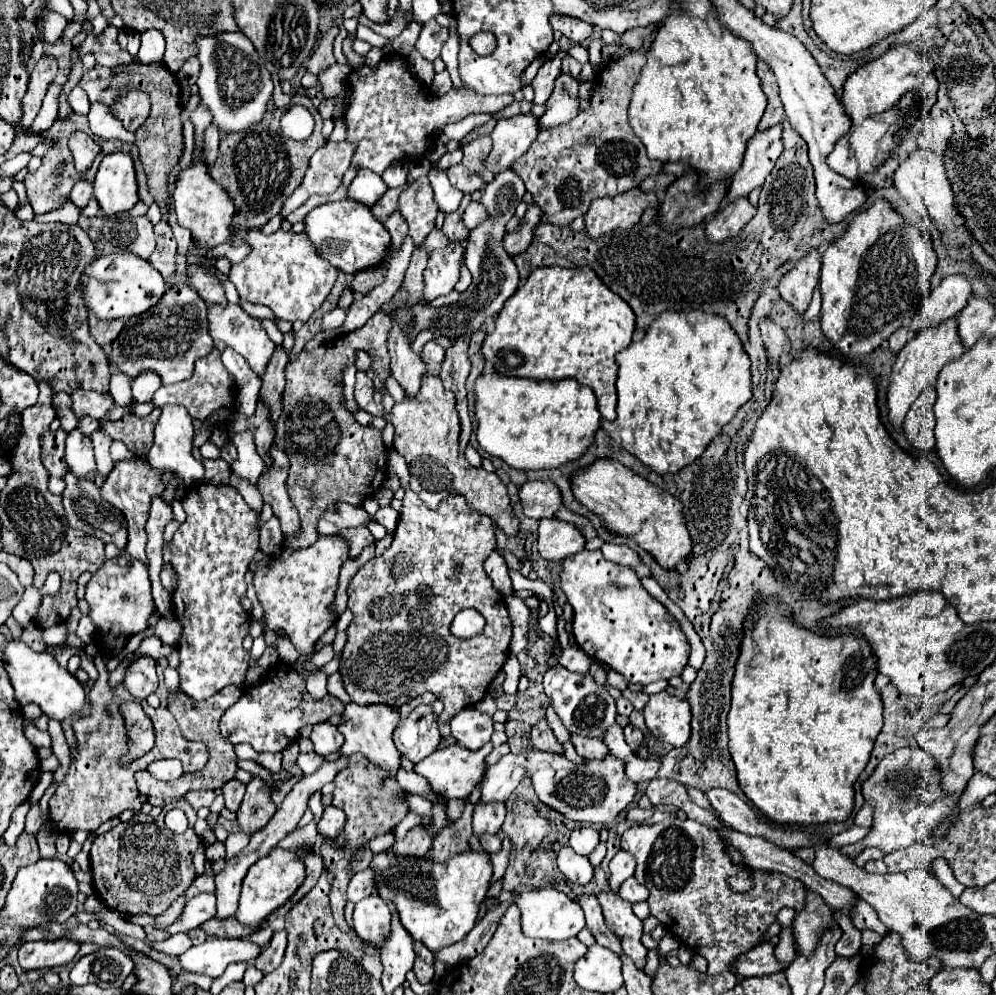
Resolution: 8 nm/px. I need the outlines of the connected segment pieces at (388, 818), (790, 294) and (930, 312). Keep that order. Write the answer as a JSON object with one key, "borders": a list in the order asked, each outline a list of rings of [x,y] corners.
{"borders":[[[[349,755],[347,767],[339,771],[333,783],[333,805],[343,809],[347,815],[347,823],[341,833],[343,843],[347,843],[347,851],[359,851],[359,847],[367,845],[375,835],[385,835],[407,815],[407,805],[401,803],[403,793],[397,781],[373,763],[369,763],[365,755]]],[[[809,251],[779,283],[781,297],[801,315],[807,311],[813,291],[819,285],[819,271],[821,271],[821,259],[819,251]]],[[[949,275],[935,287],[927,299],[923,301],[921,309],[913,317],[911,331],[919,333],[927,327],[937,327],[945,319],[955,317],[971,297],[971,283],[965,275]]]]}

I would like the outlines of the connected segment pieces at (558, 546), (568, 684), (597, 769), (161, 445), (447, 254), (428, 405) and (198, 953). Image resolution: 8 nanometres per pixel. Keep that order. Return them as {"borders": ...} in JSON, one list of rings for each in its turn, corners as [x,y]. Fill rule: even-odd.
{"borders":[[[[551,517],[551,519],[539,521],[537,545],[539,545],[539,553],[543,559],[561,561],[567,555],[583,551],[585,539],[579,527],[575,527],[573,523]]],[[[559,663],[545,673],[545,695],[551,699],[555,713],[559,715],[561,723],[569,733],[577,733],[583,737],[597,737],[603,739],[607,729],[615,725],[617,709],[615,699],[599,685],[595,685],[591,675],[577,675],[561,667]]],[[[533,751],[529,755],[503,755],[497,765],[489,767],[481,785],[481,803],[505,803],[521,779],[533,779],[539,799],[551,809],[563,813],[571,821],[607,825],[611,823],[635,797],[635,783],[623,773],[621,759],[609,755],[605,761],[587,761],[587,765],[575,765],[565,755]]],[[[165,405],[161,407],[161,417],[155,427],[155,443],[151,451],[147,453],[147,461],[151,467],[161,469],[161,471],[173,471],[185,479],[187,487],[193,487],[197,483],[203,483],[203,465],[191,455],[191,445],[193,445],[193,425],[191,425],[191,415],[187,415],[185,407],[179,405]]],[[[449,243],[441,251],[433,251],[431,259],[427,261],[425,271],[425,287],[423,287],[423,301],[431,303],[433,299],[447,295],[455,289],[459,281],[459,265],[461,265],[461,247],[459,243]]],[[[357,371],[355,383],[355,399],[359,407],[371,415],[379,415],[393,423],[395,439],[393,447],[399,455],[405,457],[411,473],[411,489],[419,495],[419,499],[427,507],[439,507],[439,503],[449,493],[459,493],[467,499],[467,505],[477,513],[485,513],[493,519],[493,523],[507,535],[515,537],[519,533],[519,519],[511,513],[511,503],[507,497],[507,487],[499,479],[497,473],[489,473],[485,469],[473,467],[465,453],[459,447],[461,421],[457,413],[457,399],[453,391],[447,391],[439,377],[425,375],[421,391],[415,399],[407,397],[403,403],[395,403],[391,413],[383,411],[381,403],[373,399],[373,383],[365,375],[365,371]]],[[[207,937],[205,943],[193,945],[189,951],[179,955],[183,971],[221,977],[227,965],[237,961],[253,961],[261,953],[261,947],[243,939],[217,939]]]]}

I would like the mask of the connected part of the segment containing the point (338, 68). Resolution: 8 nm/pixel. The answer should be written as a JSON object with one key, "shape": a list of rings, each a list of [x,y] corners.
{"shape":[[[338,63],[333,64],[329,69],[321,72],[318,75],[318,80],[322,85],[322,93],[336,100],[338,95],[344,88],[344,82],[351,72],[351,68],[348,64],[341,65]]]}

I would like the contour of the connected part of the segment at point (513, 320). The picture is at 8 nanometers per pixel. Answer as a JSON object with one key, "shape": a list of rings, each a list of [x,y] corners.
{"shape":[[[539,267],[535,269],[525,285],[521,285],[505,303],[497,315],[497,327],[485,337],[481,345],[481,355],[493,365],[499,375],[505,377],[527,377],[527,379],[565,379],[573,377],[581,385],[595,391],[599,399],[599,411],[605,419],[615,419],[617,405],[617,363],[615,355],[631,345],[635,331],[635,313],[631,307],[615,295],[589,267]]]}

